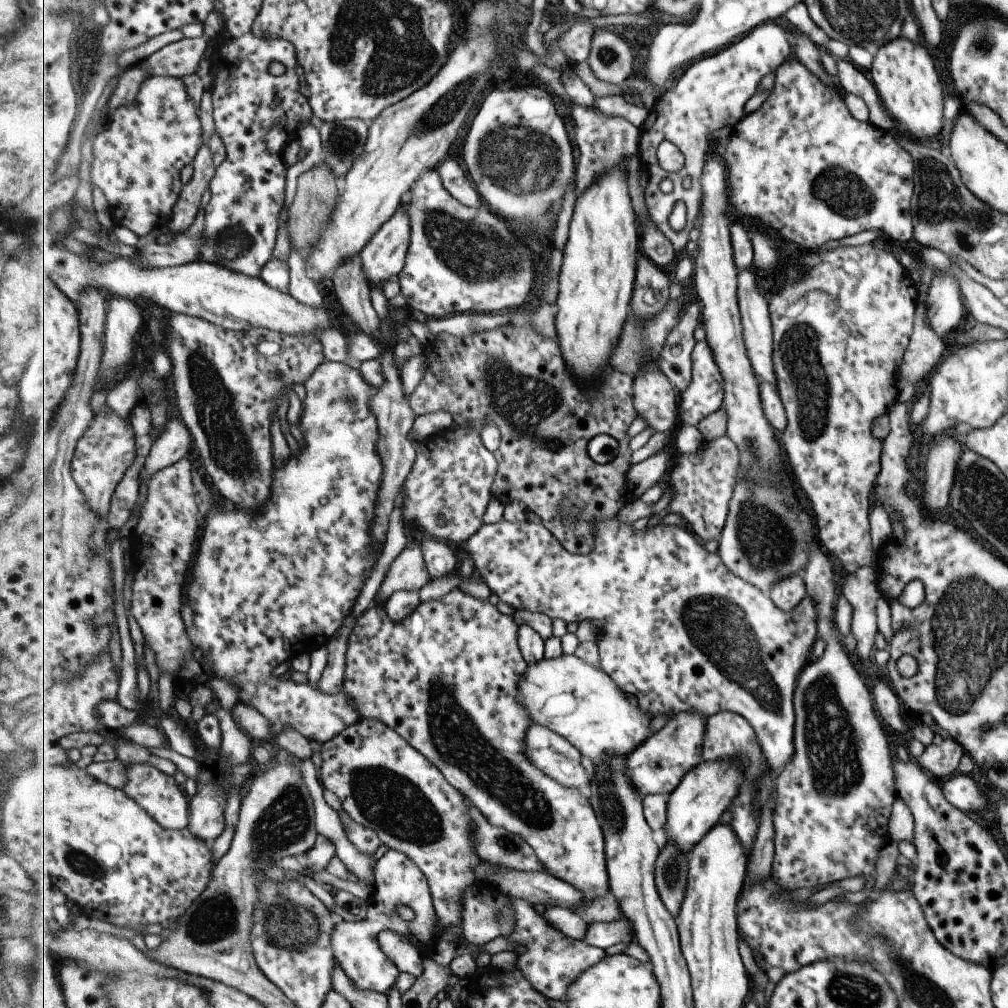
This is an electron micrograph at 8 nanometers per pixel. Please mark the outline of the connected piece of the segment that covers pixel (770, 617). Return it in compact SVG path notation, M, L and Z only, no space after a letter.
M606 519L602 523L596 523L598 526L598 531L595 535L595 546L593 552L588 555L578 555L572 552L569 552L562 544L561 541L549 530L543 522L540 524L535 524L530 521L519 521L519 522L511 522L508 520L503 520L500 523L485 523L471 538L468 538L466 541L461 543L454 544L455 548L457 548L457 556L459 556L459 560L462 560L464 556L468 556L474 562L474 567L481 576L481 581L484 582L491 594L496 594L499 600L503 601L505 604L512 606L517 611L520 610L528 610L534 613L545 613L548 614L552 619L554 618L561 618L565 622L583 622L584 620L600 620L604 622L605 627L605 634L604 639L601 642L598 642L599 650L600 650L600 657L601 657L601 666L606 673L609 673L609 676L613 677L613 680L616 681L618 685L620 685L621 690L626 693L627 695L631 694L635 696L638 700L638 704L642 707L642 710L645 713L648 713L650 717L654 716L666 716L668 717L668 721L671 718L675 718L675 716L680 715L684 712L695 711L701 713L704 717L710 717L716 715L718 712L721 711L733 711L737 714L741 714L744 716L752 725L753 728L756 729L756 735L758 741L761 743L763 756L768 760L772 770L774 773L778 773L785 768L785 765L793 758L793 755L796 754L796 744L793 744L793 738L796 738L796 724L795 724L795 703L794 703L794 695L795 695L795 686L797 686L797 676L801 674L801 666L803 666L803 662L805 662L805 658L807 658L807 652L809 652L809 648L811 648L811 644L813 644L813 640L815 640L815 620L818 620L817 616L817 608L812 601L810 596L805 595L801 602L792 610L792 612L785 612L782 611L772 599L770 593L763 592L760 588L754 587L751 583L745 582L741 577L735 576L733 572L731 572L727 565L723 562L723 559L720 557L720 554L709 552L699 538L697 538L689 529L684 529L683 527L667 525L667 526L655 526L655 528L651 529L649 532L645 530L642 531L635 531L633 532L633 528L631 525L628 526L621 526L617 519Z

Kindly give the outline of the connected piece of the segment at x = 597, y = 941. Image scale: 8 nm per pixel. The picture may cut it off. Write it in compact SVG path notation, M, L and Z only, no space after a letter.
M627 917L610 923L591 923L583 940L591 946L607 950L619 942L633 942L634 938L629 937L633 930L632 922Z

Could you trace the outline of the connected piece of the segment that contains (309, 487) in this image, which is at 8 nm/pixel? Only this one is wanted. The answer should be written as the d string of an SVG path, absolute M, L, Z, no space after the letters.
M325 360L310 376L304 386L306 387L307 396L304 401L305 409L301 416L299 428L301 428L300 430L303 433L305 445L303 447L299 446L296 458L290 455L283 466L280 468L276 467L272 498L259 513L247 513L237 506L231 506L225 500L222 501L217 496L212 496L215 504L205 518L205 530L198 548L197 564L194 565L189 582L187 582L187 602L194 610L193 630L195 639L198 640L199 648L203 650L203 656L208 657L212 664L214 672L212 676L233 679L235 685L241 690L237 702L243 702L243 704L247 704L251 708L253 707L265 716L271 722L275 736L279 734L280 730L292 728L308 740L317 739L325 744L338 734L341 734L348 726L354 725L361 720L362 716L358 711L356 700L352 699L347 691L331 694L324 693L323 691L315 690L309 684L297 683L293 679L279 683L278 679L281 678L273 678L273 668L283 664L285 660L291 661L298 653L306 652L312 654L327 647L330 640L340 629L345 617L348 617L348 614L353 612L358 596L367 579L371 576L373 567L383 550L374 548L371 532L374 514L376 513L376 502L380 494L381 481L384 477L384 461L381 460L381 455L378 452L378 440L380 437L378 420L370 407L375 390L365 380L360 370L345 363Z

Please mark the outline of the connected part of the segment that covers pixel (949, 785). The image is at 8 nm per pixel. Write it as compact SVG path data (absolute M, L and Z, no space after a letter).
M957 774L945 781L940 788L945 800L963 812L981 812L985 808L983 792L977 789L975 782L966 774Z

